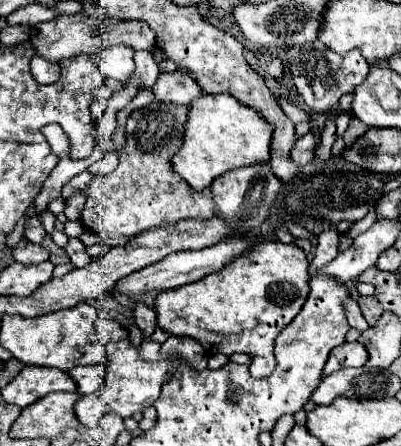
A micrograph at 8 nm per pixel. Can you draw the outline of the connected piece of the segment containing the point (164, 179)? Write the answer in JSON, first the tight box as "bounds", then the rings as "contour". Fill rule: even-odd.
{"bounds":[80,101,216,247],"contour":[[[152,101],[130,113],[126,123],[126,147],[120,165],[102,177],[94,177],[86,189],[88,201],[80,213],[80,223],[98,233],[104,247],[126,245],[130,239],[154,227],[168,227],[182,219],[212,219],[216,215],[210,189],[194,191],[178,173],[172,171],[172,153],[180,149],[188,105]]]}

